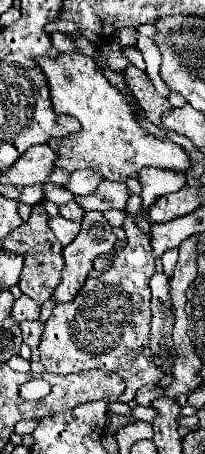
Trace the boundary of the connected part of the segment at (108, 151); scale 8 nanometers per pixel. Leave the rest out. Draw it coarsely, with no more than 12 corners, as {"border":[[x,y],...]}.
{"border":[[93,58],[35,60],[57,114],[81,130],[49,146],[57,166],[125,182],[187,170],[187,152],[133,122]]}

